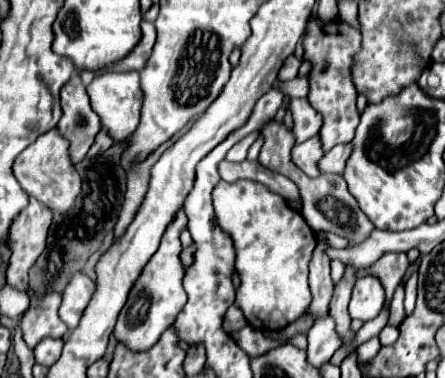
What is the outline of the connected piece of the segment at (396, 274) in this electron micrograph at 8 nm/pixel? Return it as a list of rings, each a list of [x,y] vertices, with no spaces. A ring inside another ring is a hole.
[[[383,254],[383,258],[379,258],[371,268],[367,270],[357,270],[356,278],[361,276],[379,276],[385,292],[387,292],[387,298],[385,298],[385,306],[387,310],[391,308],[391,298],[393,298],[393,290],[397,288],[397,284],[401,282],[401,278],[405,276],[405,270],[409,266],[409,260],[407,260],[407,254]]]

